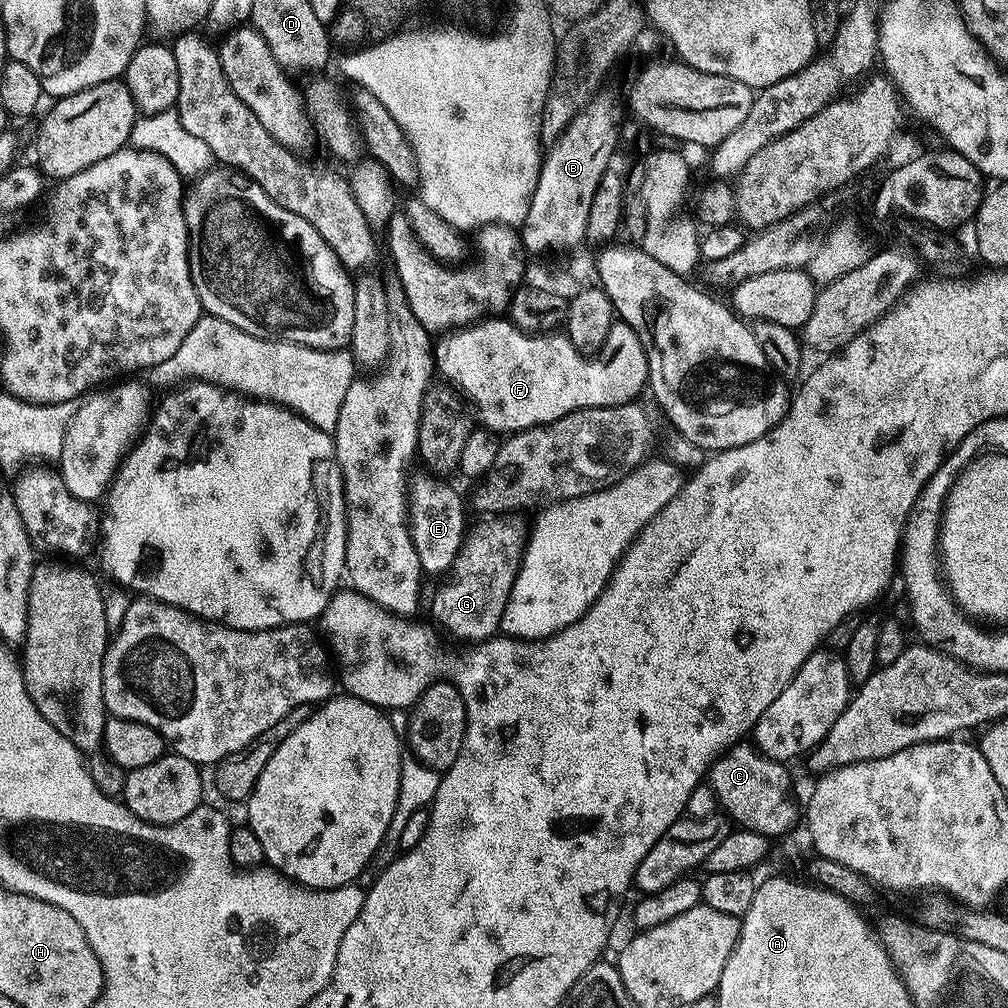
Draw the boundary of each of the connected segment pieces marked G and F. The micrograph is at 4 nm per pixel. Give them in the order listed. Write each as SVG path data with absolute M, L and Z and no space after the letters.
M482 524L465 535L460 554L452 563L448 581L432 596L432 616L452 636L479 642L491 640L505 623L504 611L520 568L522 540L504 524Z
M484 318L479 322L469 324L467 326L458 327L455 330L449 331L447 334L441 335L434 344L434 364L440 372L457 388L458 391L464 392L464 396L470 403L476 407L476 412L480 415L480 420L484 423L485 429L491 430L493 433L511 434L514 432L521 432L527 428L534 428L537 424L552 424L558 418L562 418L566 414L576 412L579 408L613 408L619 404L630 404L637 399L636 396L640 391L645 391L648 383L648 353L646 351L646 344L642 339L641 333L632 329L631 324L623 322L615 322L610 326L610 332L606 334L605 342L600 346L599 351L592 354L585 354L581 349L575 347L568 339L567 335L561 334L559 331L552 330L547 334L533 334L525 332L524 329L516 327L511 319L504 318L504 320L496 320L500 318Z

